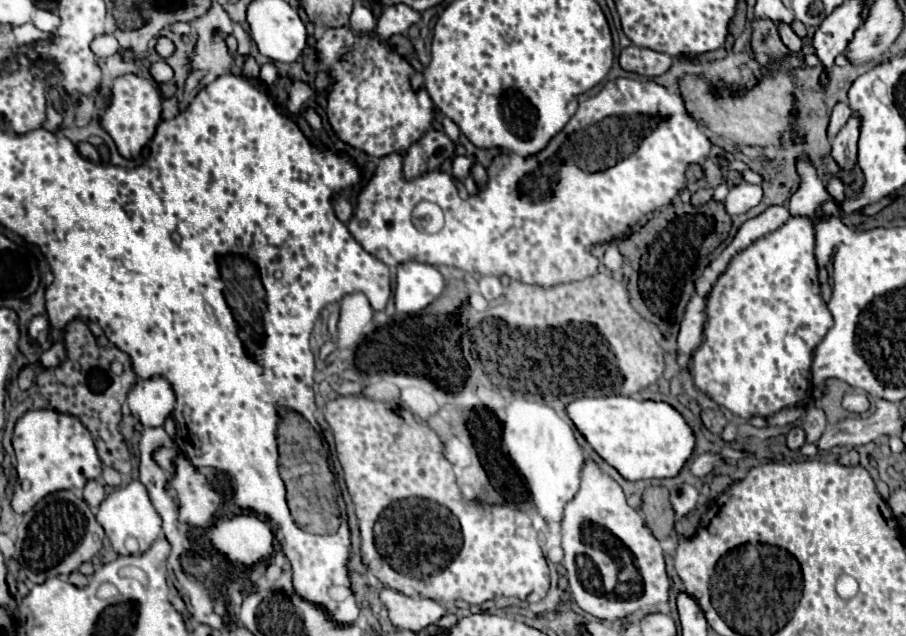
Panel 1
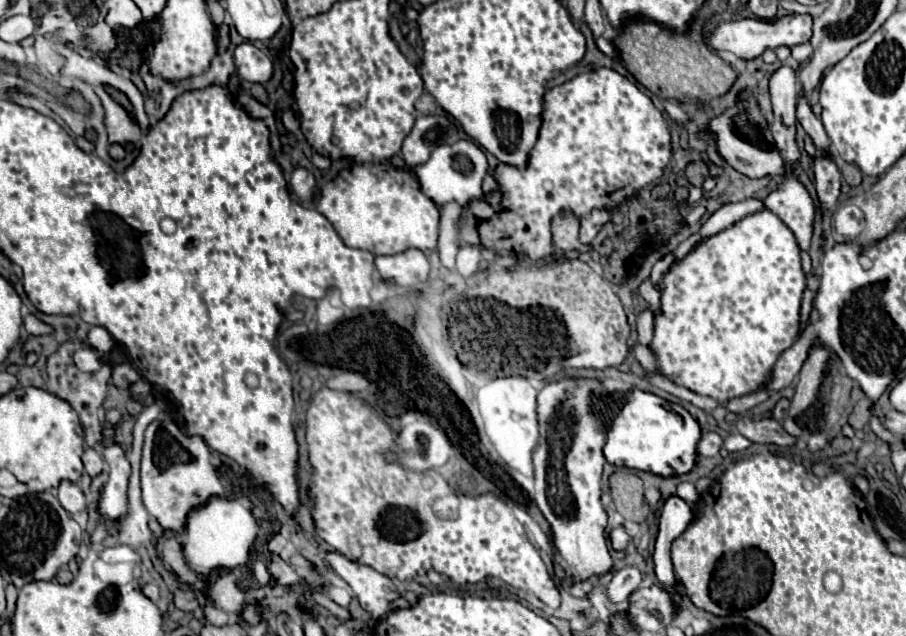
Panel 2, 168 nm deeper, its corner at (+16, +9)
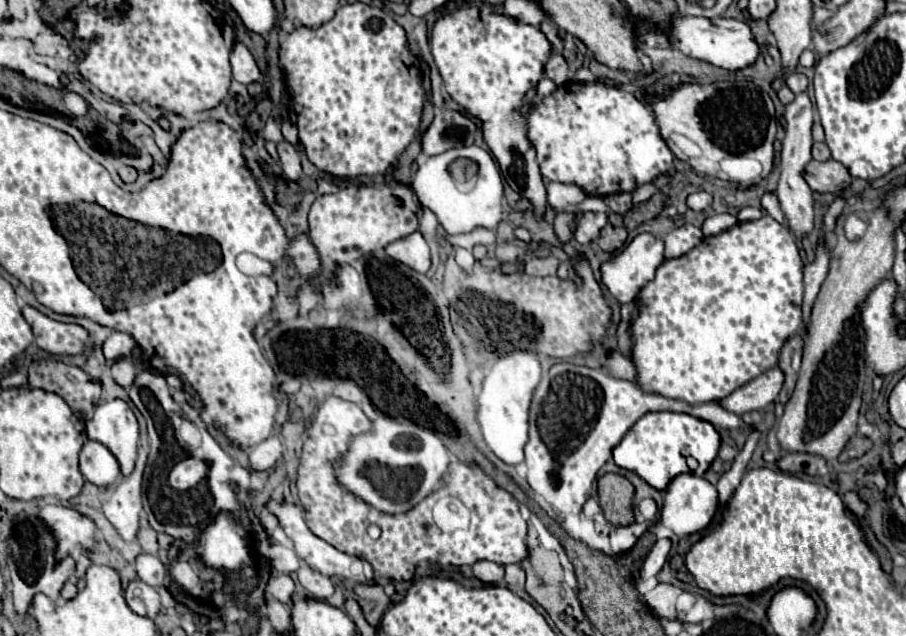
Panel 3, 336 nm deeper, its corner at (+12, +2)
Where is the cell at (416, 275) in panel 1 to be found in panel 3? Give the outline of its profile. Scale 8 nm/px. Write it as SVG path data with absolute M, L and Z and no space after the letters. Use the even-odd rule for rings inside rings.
M418 230L400 240L390 242L386 246L386 254L396 258L398 262L404 262L406 266L412 266L416 272L422 274L430 268L430 246Z

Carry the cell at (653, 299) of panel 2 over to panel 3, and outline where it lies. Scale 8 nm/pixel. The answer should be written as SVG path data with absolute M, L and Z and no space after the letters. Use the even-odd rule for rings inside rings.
M642 232L642 234L634 236L632 242L628 242L618 254L614 254L610 260L606 260L600 266L602 282L608 288L608 292L612 294L612 298L616 298L620 304L628 304L628 302L632 302L632 298L636 298L638 290L648 280L654 278L654 272L662 262L664 262L664 240L652 232Z

